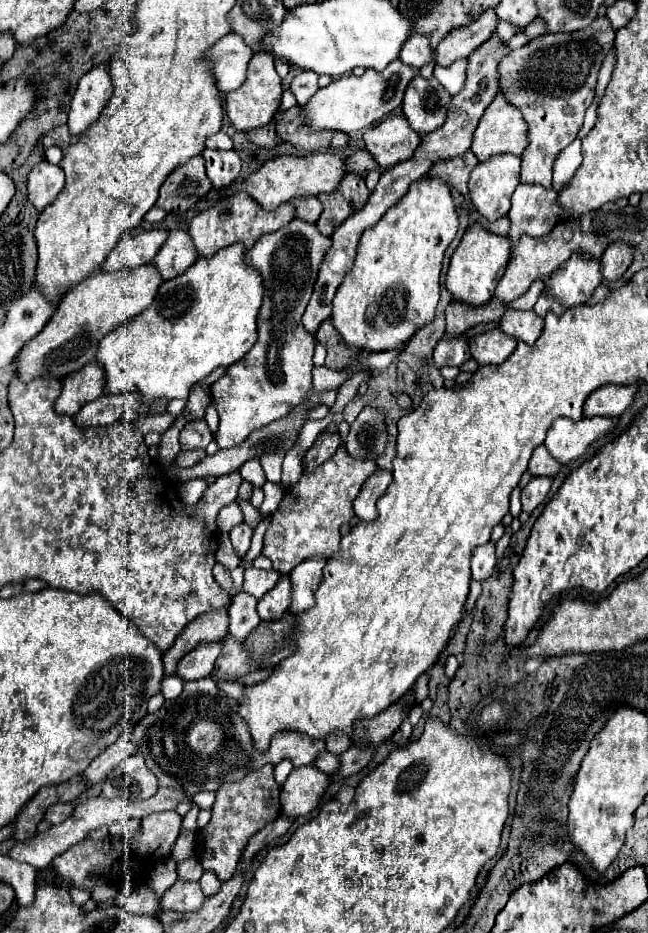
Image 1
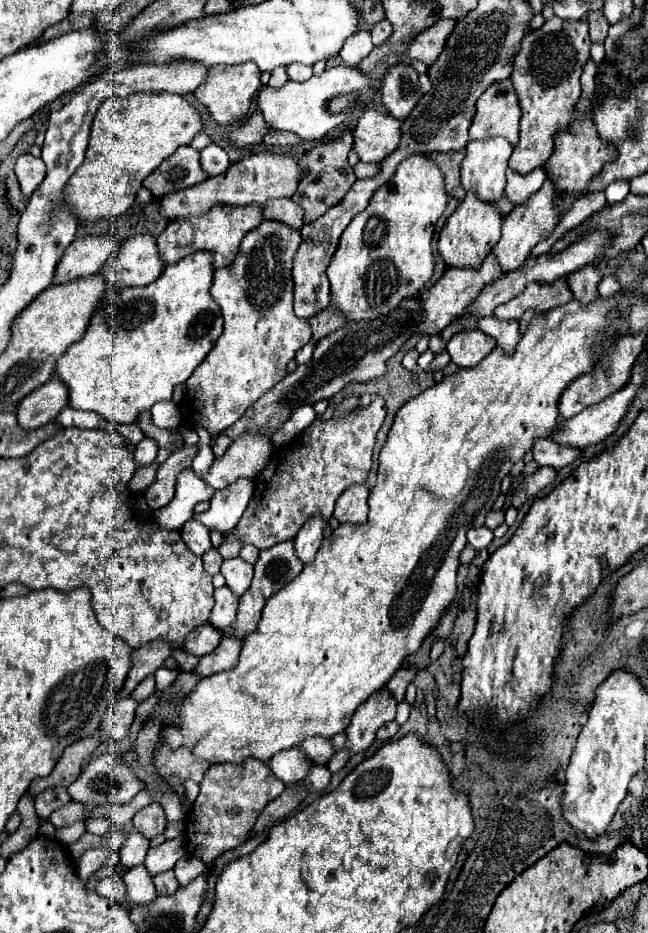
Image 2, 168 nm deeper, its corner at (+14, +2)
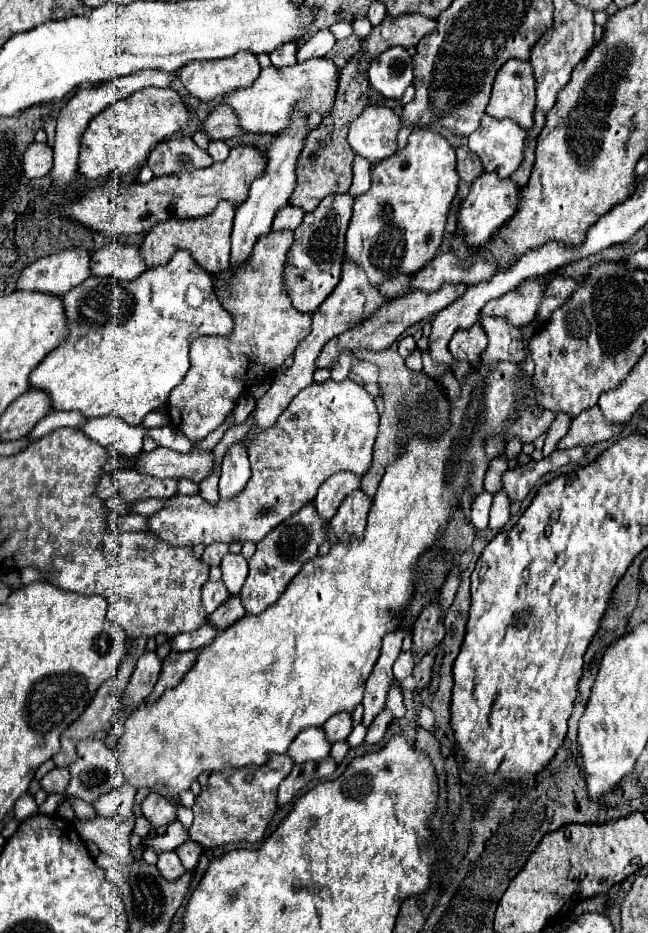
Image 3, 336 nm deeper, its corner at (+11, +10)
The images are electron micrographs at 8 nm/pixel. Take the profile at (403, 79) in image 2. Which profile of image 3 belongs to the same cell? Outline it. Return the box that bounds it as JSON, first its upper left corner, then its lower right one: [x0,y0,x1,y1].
[371,48,413,100]

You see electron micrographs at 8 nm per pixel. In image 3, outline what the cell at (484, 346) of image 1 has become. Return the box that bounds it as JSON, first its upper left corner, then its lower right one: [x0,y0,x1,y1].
[449,324,487,364]

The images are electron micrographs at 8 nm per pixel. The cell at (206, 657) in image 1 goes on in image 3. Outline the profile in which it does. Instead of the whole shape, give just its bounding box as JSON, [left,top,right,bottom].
[207,596,245,630]

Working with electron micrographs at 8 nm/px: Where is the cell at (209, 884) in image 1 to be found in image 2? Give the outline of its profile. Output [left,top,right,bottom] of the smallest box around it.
[174,856,206,886]

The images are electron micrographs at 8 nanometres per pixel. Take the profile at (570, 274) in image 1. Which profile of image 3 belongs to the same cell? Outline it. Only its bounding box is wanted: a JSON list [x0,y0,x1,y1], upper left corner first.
[481,278,547,326]

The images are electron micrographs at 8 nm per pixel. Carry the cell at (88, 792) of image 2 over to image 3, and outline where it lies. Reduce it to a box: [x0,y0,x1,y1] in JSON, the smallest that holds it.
[69,738,127,804]

